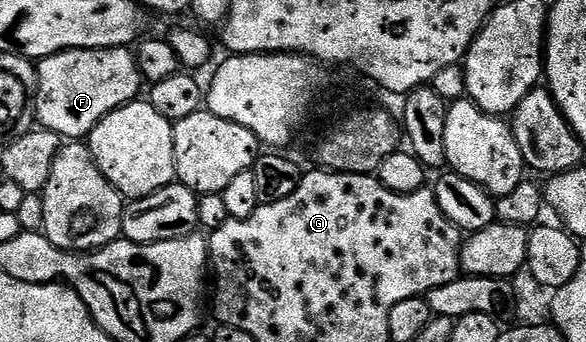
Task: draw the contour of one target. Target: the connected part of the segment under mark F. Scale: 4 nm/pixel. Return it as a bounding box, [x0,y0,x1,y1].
[36,47,145,142]

